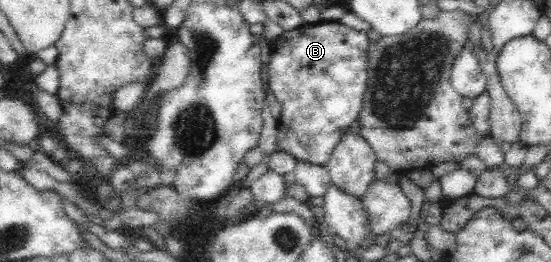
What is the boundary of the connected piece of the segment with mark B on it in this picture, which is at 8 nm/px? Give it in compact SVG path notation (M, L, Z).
M340 21L302 22L295 30L284 32L275 39L270 52L268 81L282 106L276 136L276 142L282 146L282 150L297 160L326 165L335 146L349 132L351 124L358 120L363 110L363 98L365 98L368 80L369 48L371 48L371 40L367 32L350 28Z

